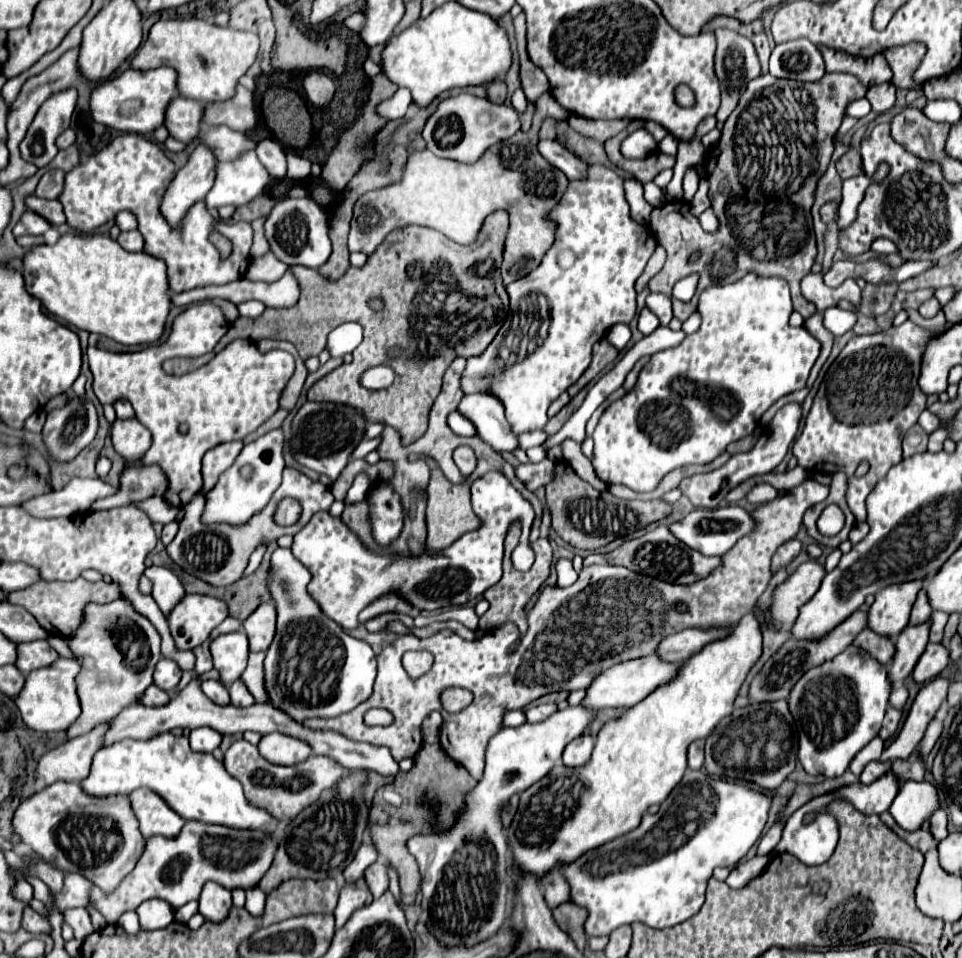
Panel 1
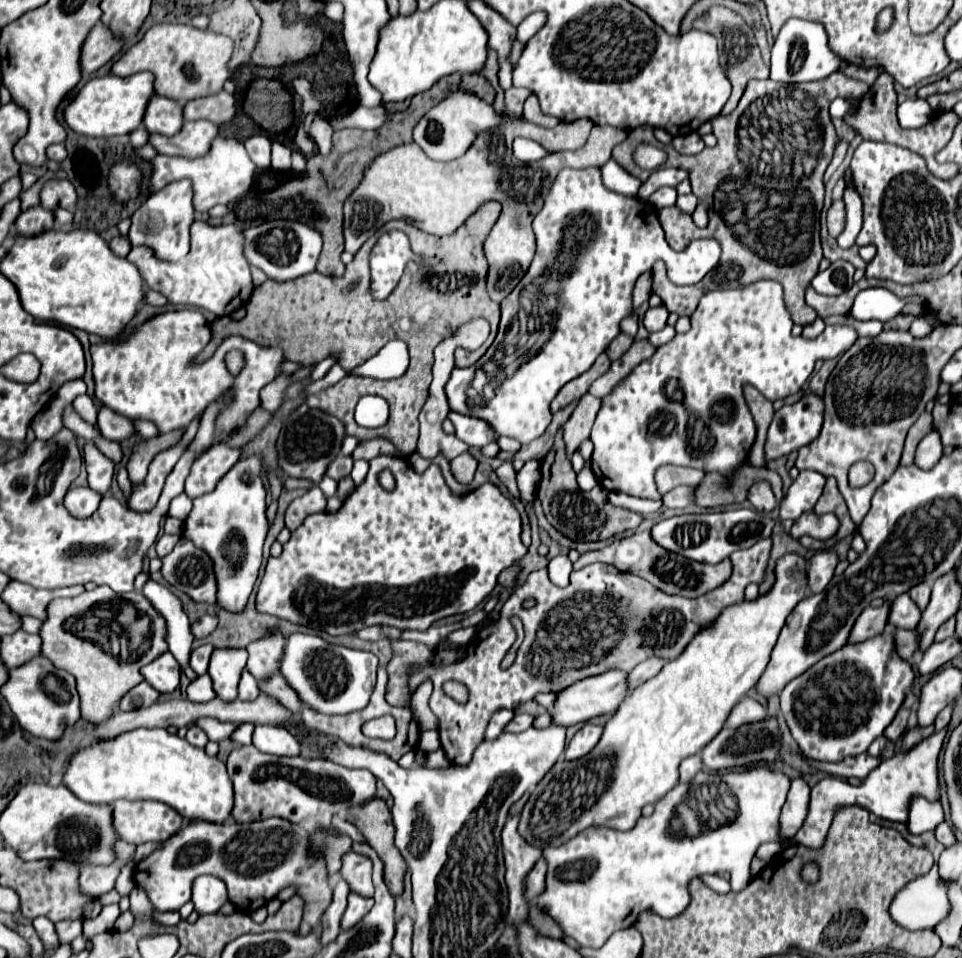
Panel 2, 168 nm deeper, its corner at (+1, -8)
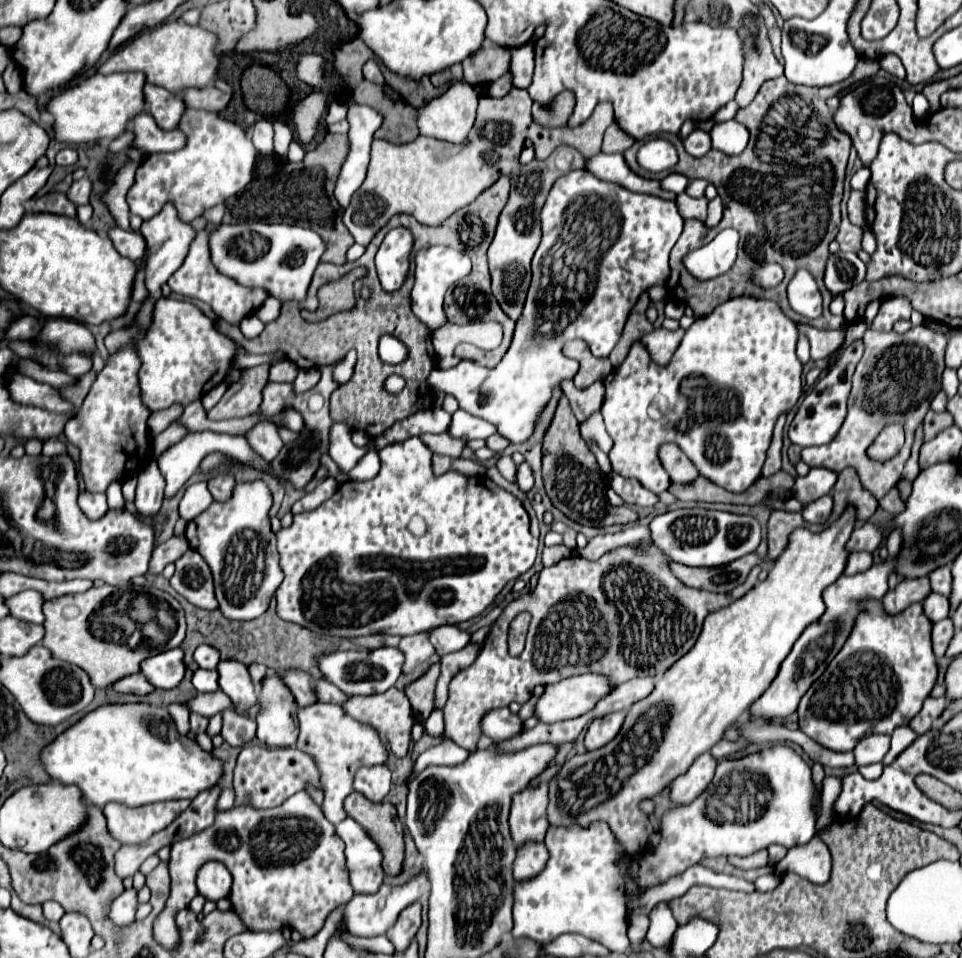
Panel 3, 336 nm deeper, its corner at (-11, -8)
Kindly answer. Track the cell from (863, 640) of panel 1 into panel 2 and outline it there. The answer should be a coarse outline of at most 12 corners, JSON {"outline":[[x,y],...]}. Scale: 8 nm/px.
{"outline":[[895,629],[893,643],[901,659],[917,653],[917,633]]}

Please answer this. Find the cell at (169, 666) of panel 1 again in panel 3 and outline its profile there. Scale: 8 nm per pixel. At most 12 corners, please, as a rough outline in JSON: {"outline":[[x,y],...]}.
{"outline":[[183,651],[147,657],[141,673],[153,687],[177,687],[185,675]]}

